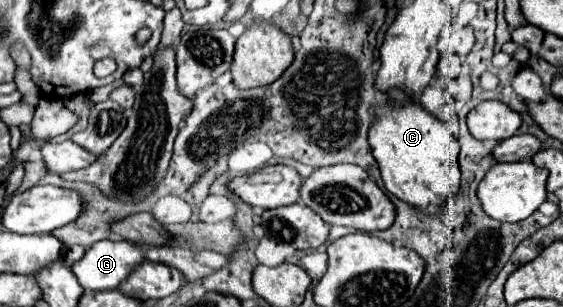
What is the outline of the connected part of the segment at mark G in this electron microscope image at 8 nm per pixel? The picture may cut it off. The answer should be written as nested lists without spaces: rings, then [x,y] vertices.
[[[104,239],[94,243],[80,261],[72,265],[72,273],[80,279],[82,289],[100,291],[116,289],[126,275],[144,261],[144,253],[124,239]]]

